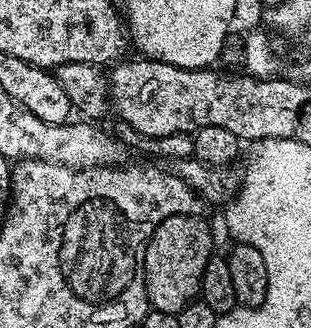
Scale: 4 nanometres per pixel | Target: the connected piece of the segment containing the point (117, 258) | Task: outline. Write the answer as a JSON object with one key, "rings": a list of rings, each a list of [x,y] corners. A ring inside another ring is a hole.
{"rings":[[[76,204],[64,218],[60,226],[62,244],[62,268],[74,288],[74,300],[96,300],[96,266],[136,266],[144,262],[145,241],[156,230],[156,222],[142,222],[142,226],[128,224],[124,214],[112,210],[110,206],[98,204]]]}

